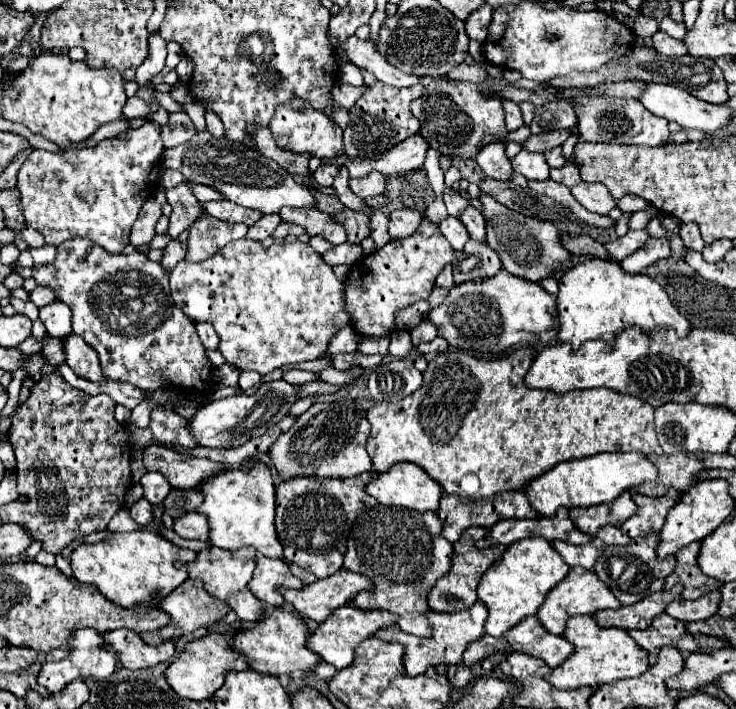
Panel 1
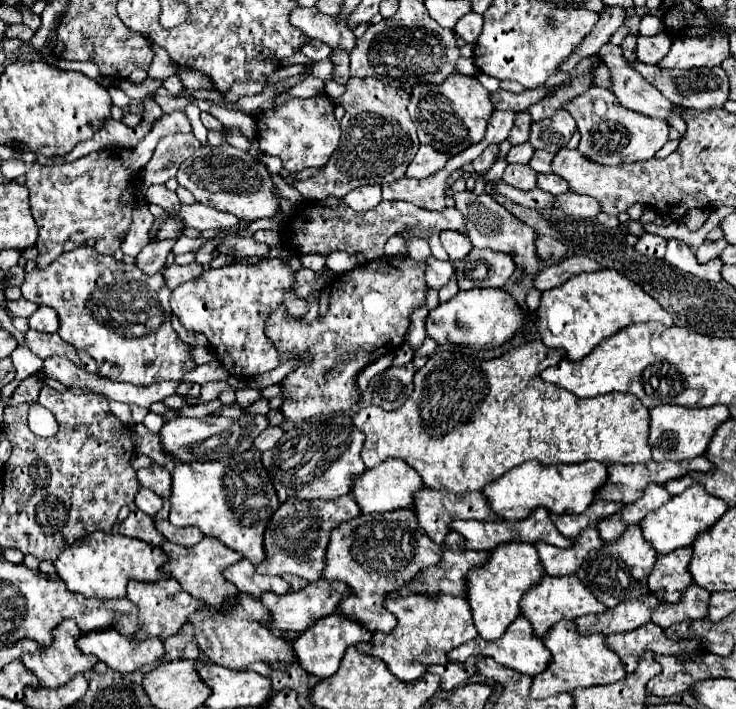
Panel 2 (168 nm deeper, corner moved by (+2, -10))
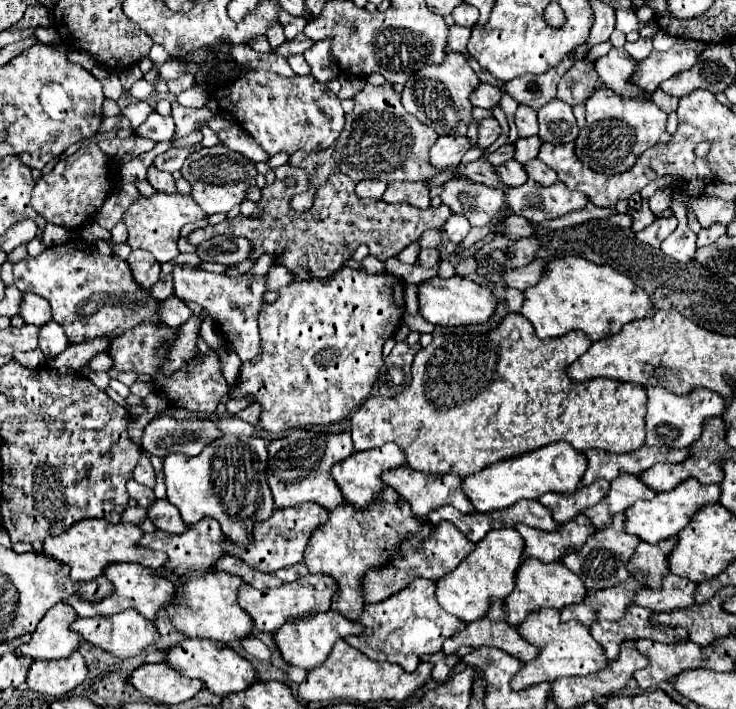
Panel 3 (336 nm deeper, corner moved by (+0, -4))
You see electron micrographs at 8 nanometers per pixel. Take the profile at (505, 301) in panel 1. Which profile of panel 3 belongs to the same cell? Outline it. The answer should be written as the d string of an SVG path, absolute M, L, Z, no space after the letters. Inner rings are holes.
M435 276L419 284L419 312L421 316L435 326L471 326L485 324L493 318L497 310L497 298L489 288L475 284L469 278L451 276L447 280Z

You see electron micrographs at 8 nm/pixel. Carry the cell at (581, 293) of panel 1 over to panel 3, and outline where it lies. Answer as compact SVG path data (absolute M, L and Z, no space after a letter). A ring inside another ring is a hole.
M563 256L553 258L539 284L525 292L521 314L533 324L543 340L579 330L591 342L599 342L617 334L627 322L655 314L655 306L643 288L629 280L629 276L623 276L609 266L591 264L579 256Z

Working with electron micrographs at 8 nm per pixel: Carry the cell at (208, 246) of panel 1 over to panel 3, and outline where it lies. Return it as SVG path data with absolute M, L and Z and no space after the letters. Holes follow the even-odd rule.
M167 274L165 278L161 278L155 286L153 286L153 296L157 300L167 300L173 294L173 276Z

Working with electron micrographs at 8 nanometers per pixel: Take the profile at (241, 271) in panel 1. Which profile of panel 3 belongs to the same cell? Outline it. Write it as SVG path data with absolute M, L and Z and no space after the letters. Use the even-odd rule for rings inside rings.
M173 268L173 282L175 282L175 296L183 302L199 304L221 330L227 346L243 360L249 362L261 354L261 336L257 316L261 306L265 304L263 296L267 292L267 274L261 276L229 276L227 272L207 272L201 268Z

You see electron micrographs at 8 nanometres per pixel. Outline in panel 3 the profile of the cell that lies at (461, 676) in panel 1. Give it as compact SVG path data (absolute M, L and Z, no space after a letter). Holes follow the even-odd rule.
M445 656L443 660L435 662L435 668L433 668L433 672L431 672L431 678L433 678L435 682L447 682L451 670L453 670L453 666L447 664L447 656Z

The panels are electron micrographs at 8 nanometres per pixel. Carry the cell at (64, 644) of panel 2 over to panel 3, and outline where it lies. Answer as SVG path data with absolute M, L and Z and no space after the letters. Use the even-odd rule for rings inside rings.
M59 602L43 620L37 624L31 640L21 644L15 654L17 656L31 656L33 660L59 660L69 658L75 650L79 650L83 638L71 630L71 624L77 620L77 612Z

